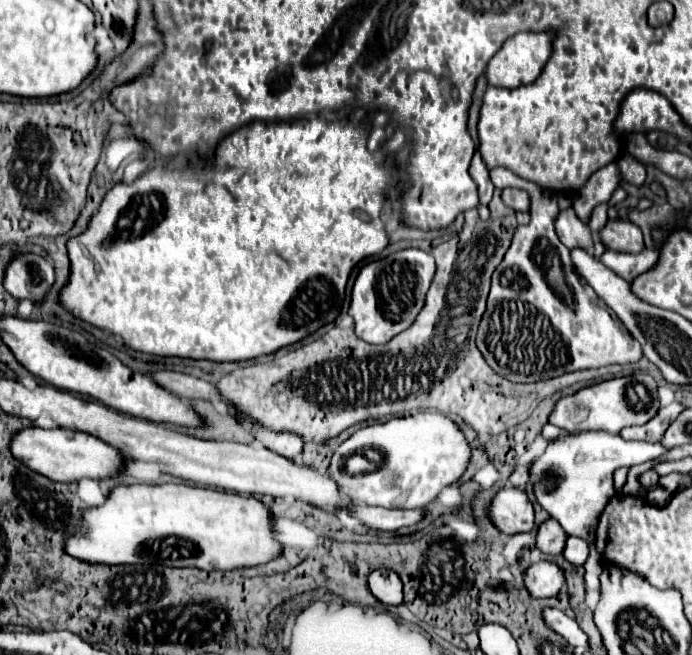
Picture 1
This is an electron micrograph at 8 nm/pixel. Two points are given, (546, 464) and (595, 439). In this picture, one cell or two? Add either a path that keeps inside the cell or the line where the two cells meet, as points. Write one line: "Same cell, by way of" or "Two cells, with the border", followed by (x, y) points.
Same cell, by way of (548, 461), (572, 451)

